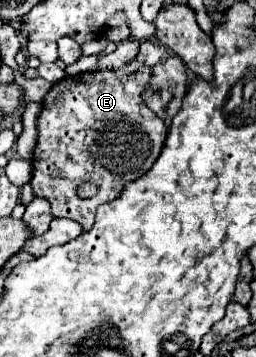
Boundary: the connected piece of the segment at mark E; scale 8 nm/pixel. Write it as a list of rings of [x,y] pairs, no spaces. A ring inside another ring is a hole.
[[[142,41],[140,53],[134,59],[134,63],[128,63],[126,67],[120,67],[118,71],[94,71],[94,73],[80,73],[74,77],[64,77],[48,91],[42,103],[42,113],[36,123],[38,139],[36,139],[36,149],[32,153],[30,185],[32,185],[34,197],[42,197],[50,203],[50,211],[54,217],[74,219],[82,225],[84,231],[90,231],[94,225],[96,207],[102,203],[114,201],[118,195],[122,195],[126,183],[136,181],[154,165],[154,161],[162,153],[168,127],[158,115],[154,115],[142,103],[142,91],[146,89],[146,83],[150,81],[152,67],[160,63],[162,59],[168,59],[166,47],[162,47],[158,41]],[[56,171],[60,173],[58,179],[52,177]],[[84,181],[90,181],[98,187],[98,193],[90,199],[76,197],[76,187]]]

